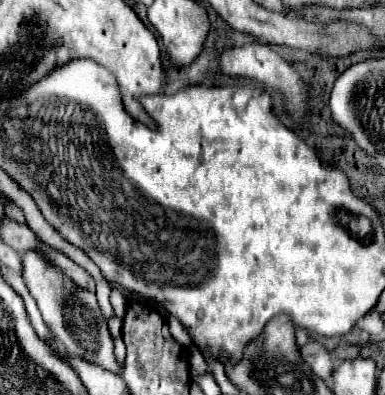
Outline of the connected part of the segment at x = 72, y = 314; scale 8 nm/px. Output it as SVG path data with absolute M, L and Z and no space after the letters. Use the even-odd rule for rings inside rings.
M31 248L23 254L23 280L31 296L35 298L45 324L51 328L53 336L65 346L71 356L83 358L91 364L119 374L119 366L113 356L113 336L109 332L107 318L97 304L95 292L79 288L71 278L67 278L67 274L59 266L47 264L37 248Z

